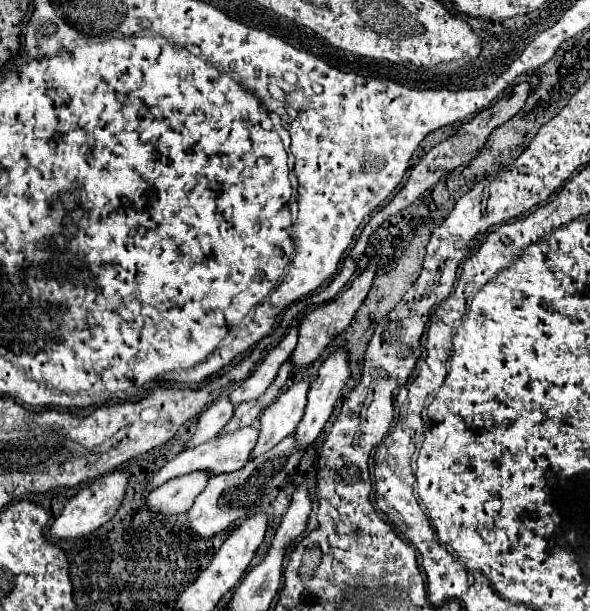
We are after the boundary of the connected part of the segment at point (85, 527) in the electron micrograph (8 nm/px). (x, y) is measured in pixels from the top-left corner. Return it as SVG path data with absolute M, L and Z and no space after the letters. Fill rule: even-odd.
M111 472L111 474L97 478L95 482L87 484L65 504L61 516L49 528L49 534L55 540L77 540L81 536L91 534L93 530L97 530L99 526L103 526L105 522L109 522L113 518L113 514L117 512L117 508L123 500L125 488L127 488L127 474L125 472Z

